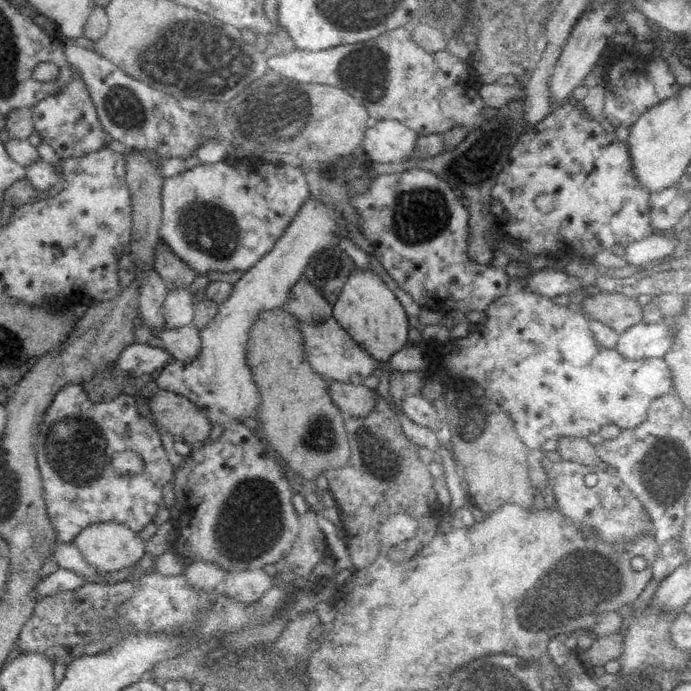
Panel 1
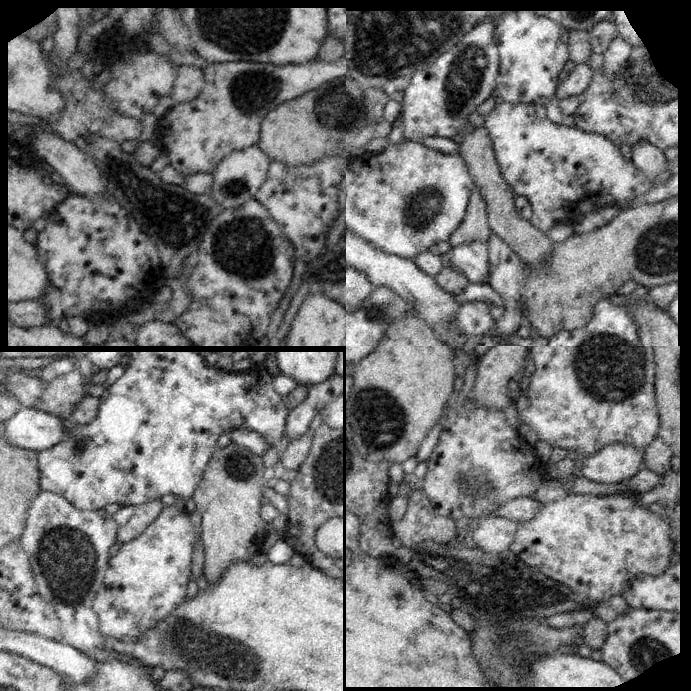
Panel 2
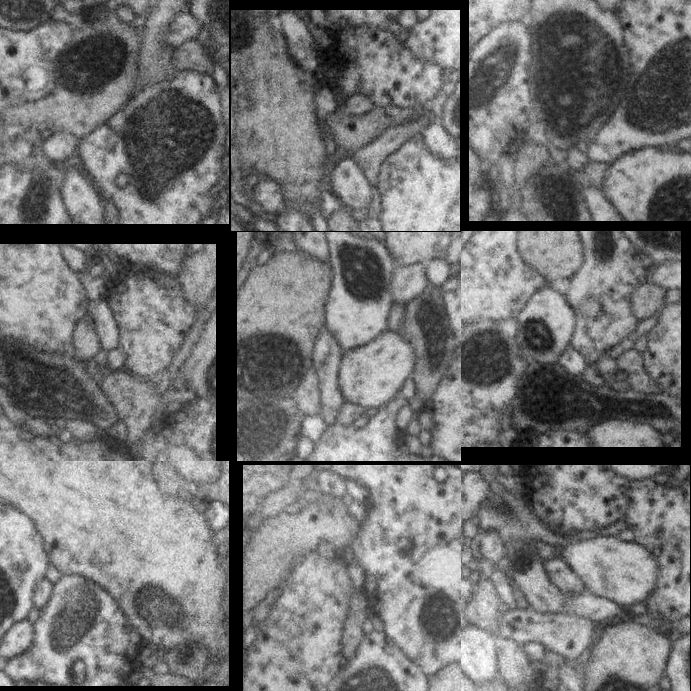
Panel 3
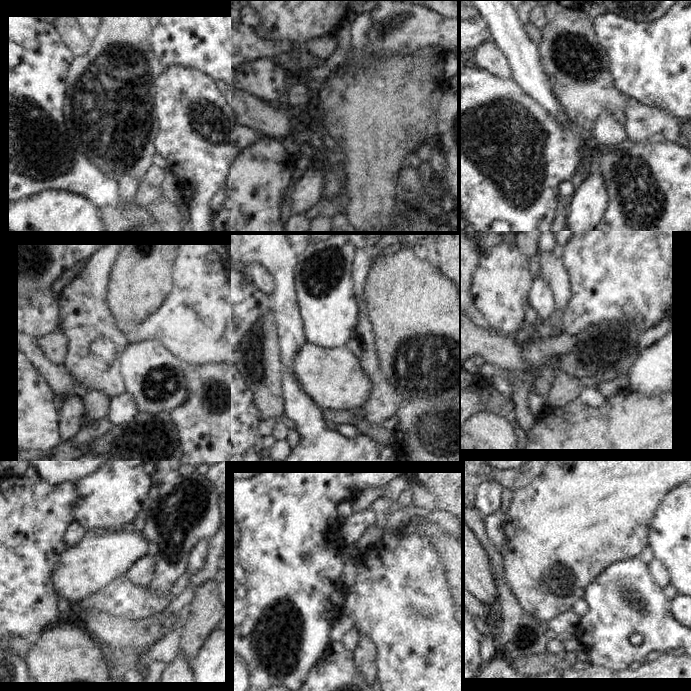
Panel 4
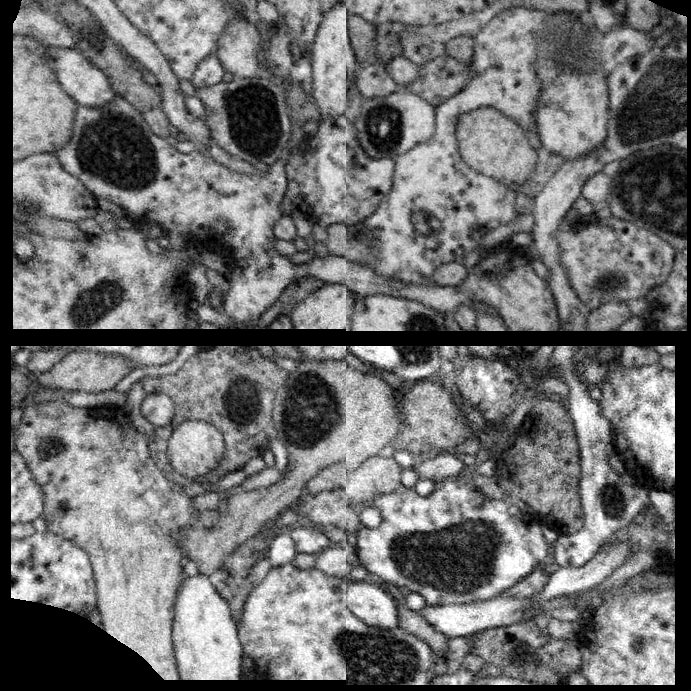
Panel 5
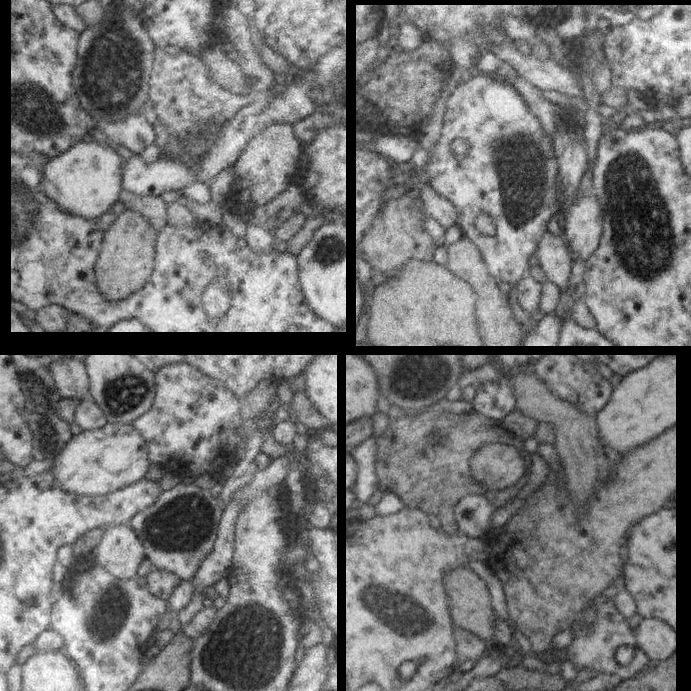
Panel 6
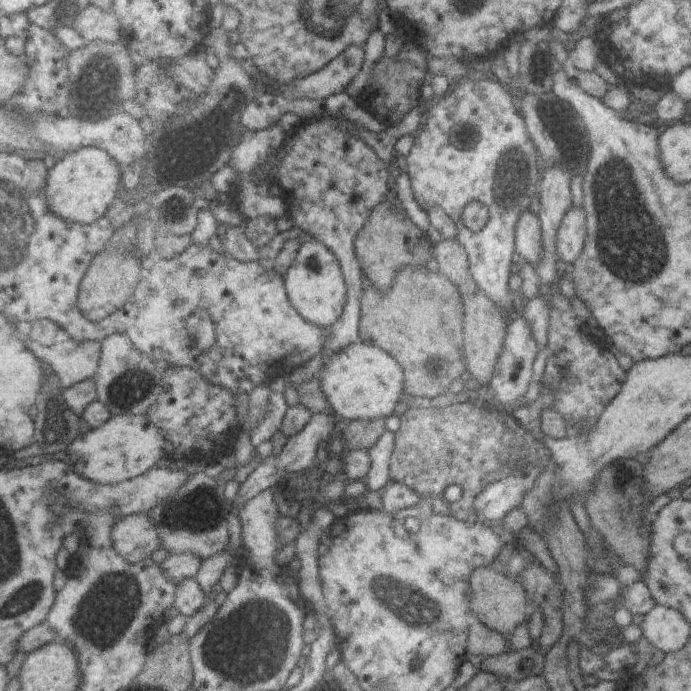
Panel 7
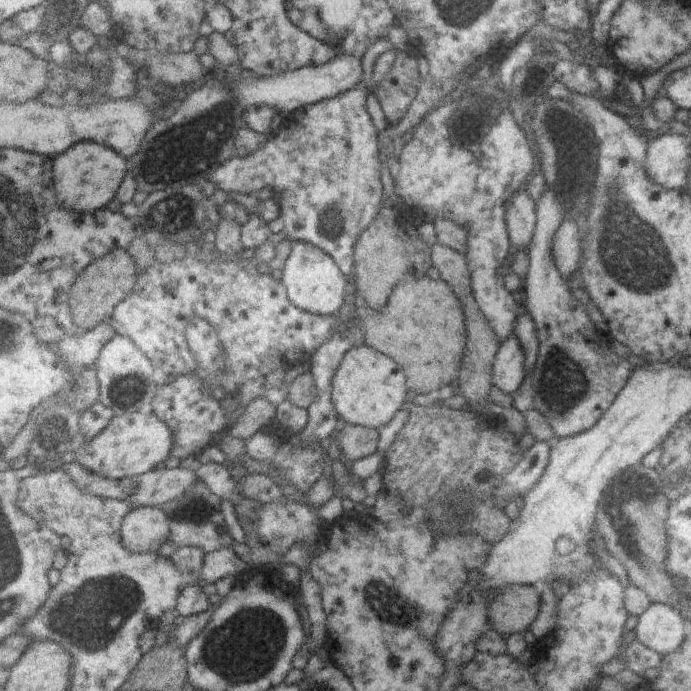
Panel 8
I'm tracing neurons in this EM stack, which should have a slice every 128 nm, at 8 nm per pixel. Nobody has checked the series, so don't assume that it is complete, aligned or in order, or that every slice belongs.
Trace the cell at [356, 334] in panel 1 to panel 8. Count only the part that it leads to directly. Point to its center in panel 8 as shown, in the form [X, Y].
[368, 390]

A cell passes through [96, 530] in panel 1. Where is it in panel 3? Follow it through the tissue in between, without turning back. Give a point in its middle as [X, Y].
[82, 205]

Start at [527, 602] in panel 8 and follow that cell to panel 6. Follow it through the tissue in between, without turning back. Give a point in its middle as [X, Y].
[472, 609]

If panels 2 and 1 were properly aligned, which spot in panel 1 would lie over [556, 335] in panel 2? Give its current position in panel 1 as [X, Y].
[124, 390]

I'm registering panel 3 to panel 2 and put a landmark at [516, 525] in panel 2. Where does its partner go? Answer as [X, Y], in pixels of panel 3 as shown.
[73, 324]

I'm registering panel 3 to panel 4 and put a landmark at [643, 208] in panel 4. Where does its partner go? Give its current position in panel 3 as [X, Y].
[36, 219]

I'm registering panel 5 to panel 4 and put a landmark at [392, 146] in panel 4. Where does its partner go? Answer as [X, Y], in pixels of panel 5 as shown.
[498, 457]

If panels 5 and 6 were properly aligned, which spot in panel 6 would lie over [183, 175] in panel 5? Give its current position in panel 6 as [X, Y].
[254, 573]

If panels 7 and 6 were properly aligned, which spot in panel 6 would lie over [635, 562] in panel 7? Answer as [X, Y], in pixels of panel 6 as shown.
[619, 571]

